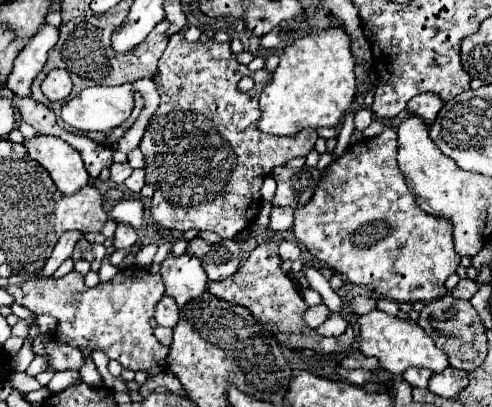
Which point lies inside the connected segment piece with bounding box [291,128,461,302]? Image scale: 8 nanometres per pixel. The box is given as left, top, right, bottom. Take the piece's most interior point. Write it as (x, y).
(363, 222)

